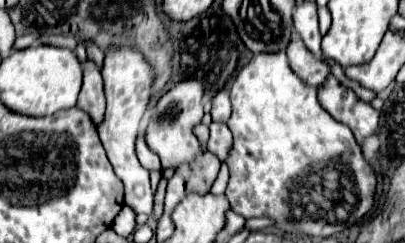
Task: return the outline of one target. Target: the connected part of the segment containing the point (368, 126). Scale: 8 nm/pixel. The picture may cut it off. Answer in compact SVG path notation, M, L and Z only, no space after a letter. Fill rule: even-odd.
M334 75L326 77L324 85L318 87L318 101L336 121L342 121L352 129L356 141L376 133L378 111L358 99L358 95L350 87L344 87Z

